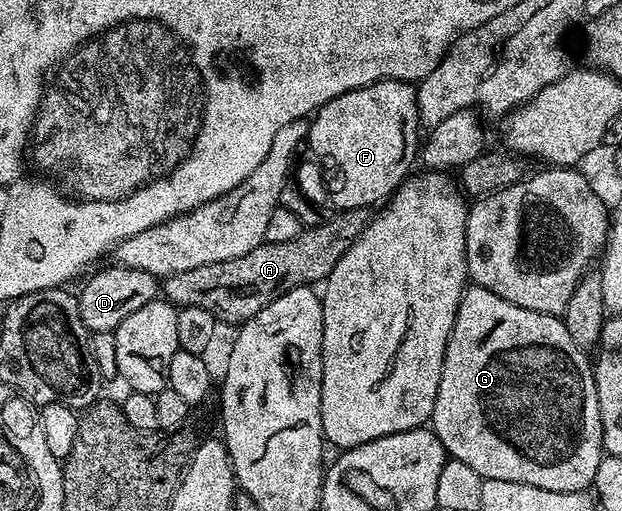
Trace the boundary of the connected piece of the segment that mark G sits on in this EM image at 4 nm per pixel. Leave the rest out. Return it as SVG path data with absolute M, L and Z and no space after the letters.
M475 284L469 285L460 297L458 312L454 320L454 328L450 332L450 340L446 344L442 376L438 384L438 396L434 400L430 429L438 436L444 446L444 453L449 459L456 459L468 464L480 474L482 479L513 481L514 484L533 485L534 488L548 489L550 492L578 493L587 491L593 485L595 472L599 462L606 454L602 440L602 420L598 412L598 392L592 375L592 362L574 336L566 328L563 317L542 312L530 312L530 308L518 308L518 304L510 304L494 292Z

